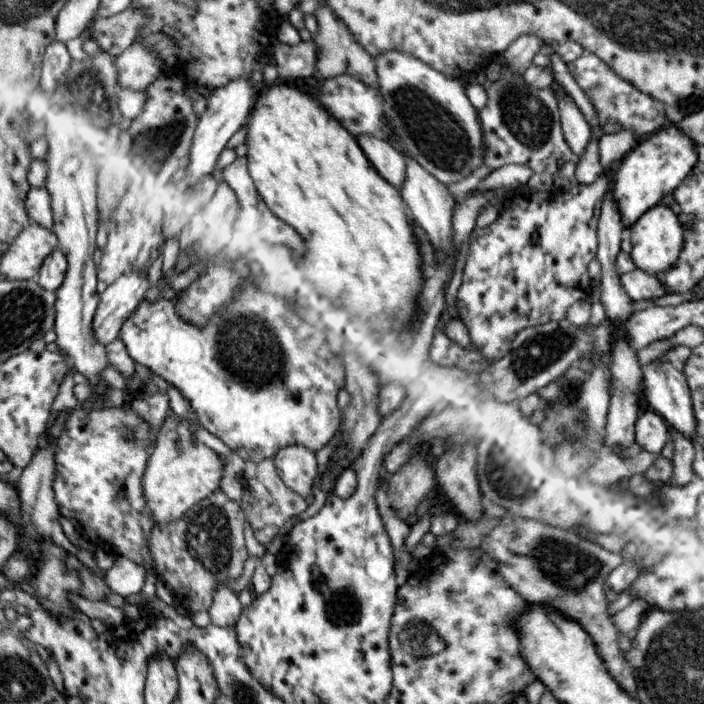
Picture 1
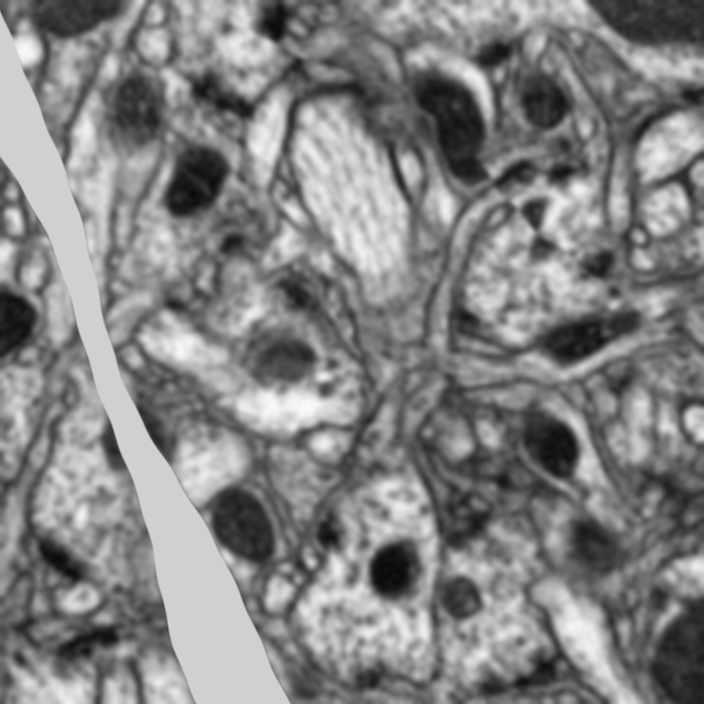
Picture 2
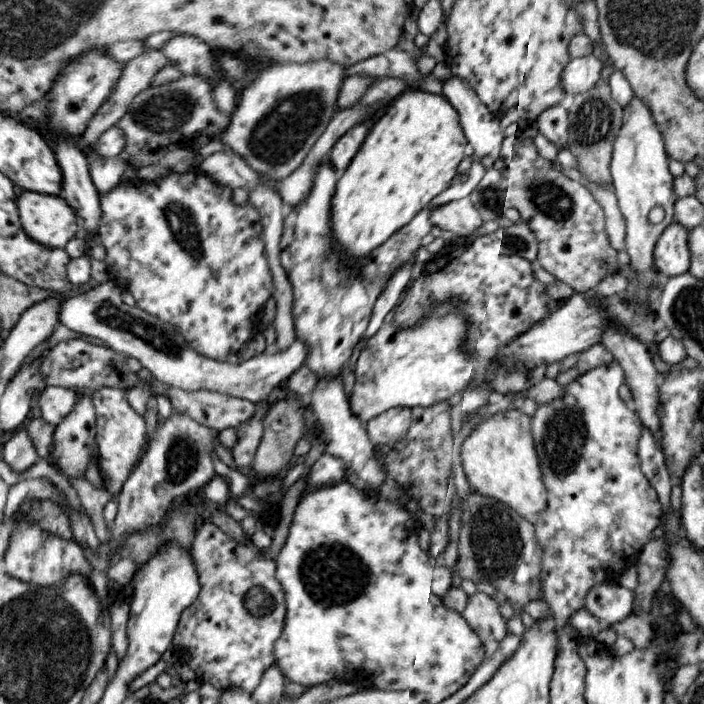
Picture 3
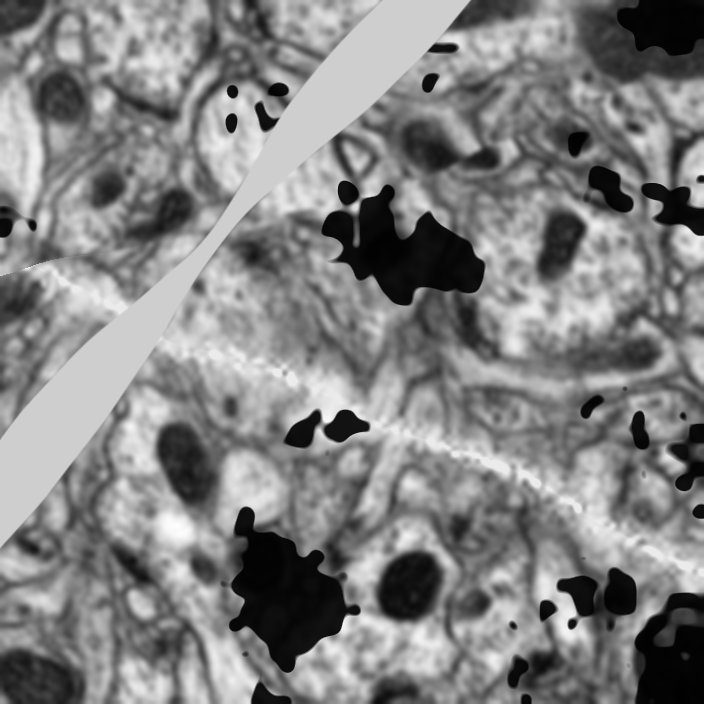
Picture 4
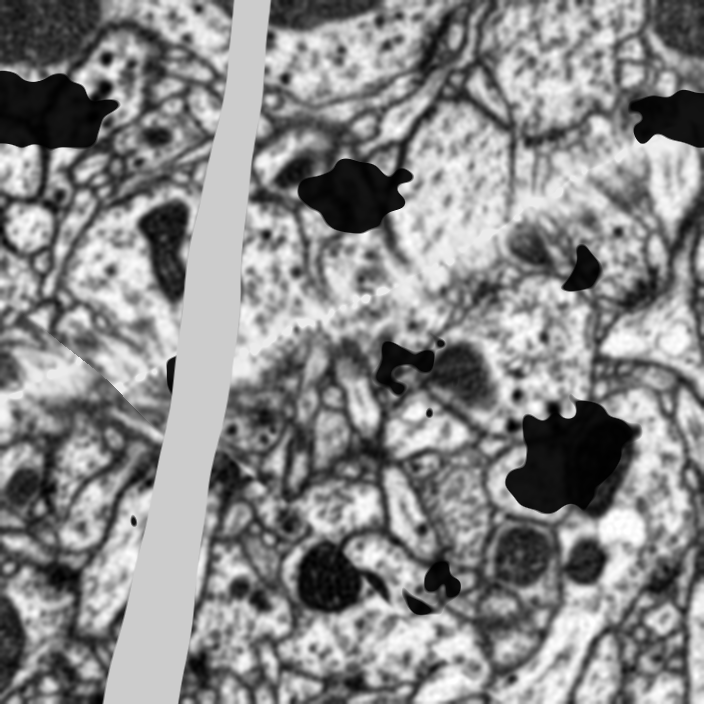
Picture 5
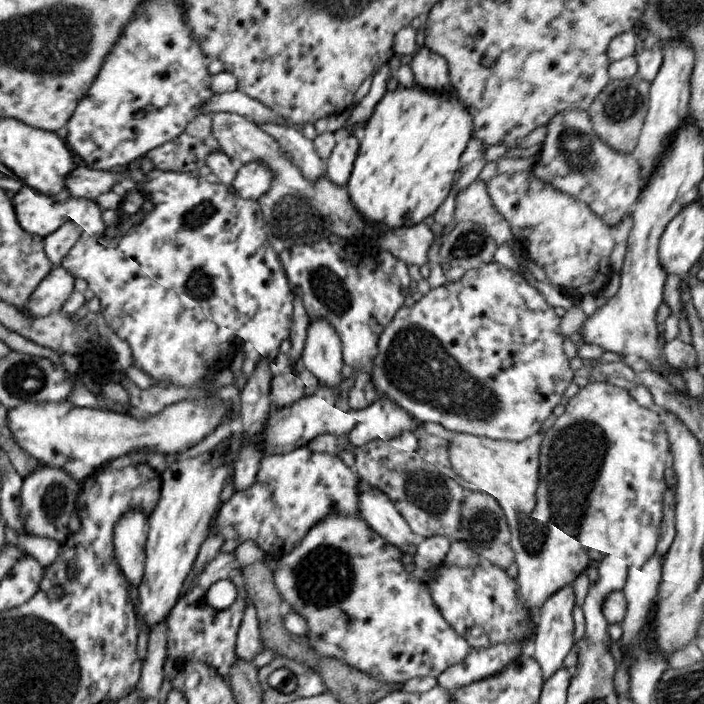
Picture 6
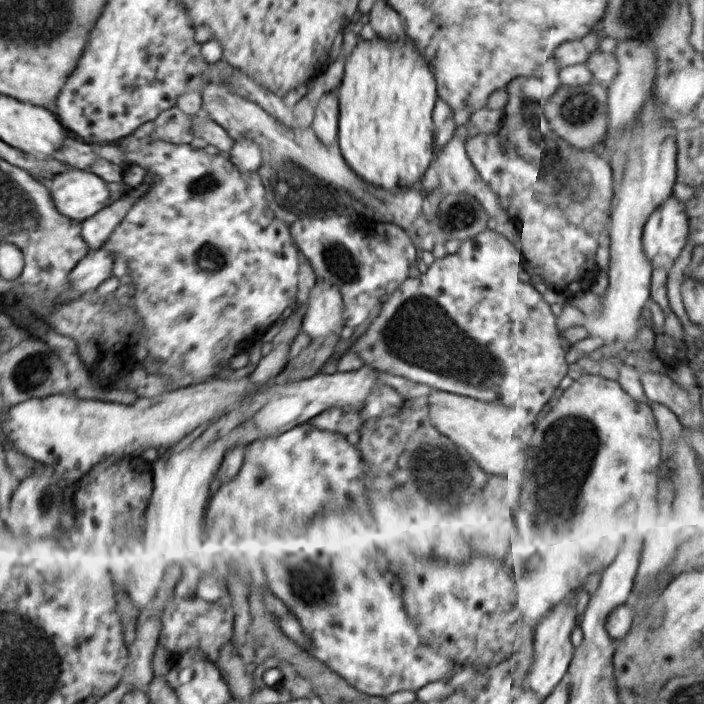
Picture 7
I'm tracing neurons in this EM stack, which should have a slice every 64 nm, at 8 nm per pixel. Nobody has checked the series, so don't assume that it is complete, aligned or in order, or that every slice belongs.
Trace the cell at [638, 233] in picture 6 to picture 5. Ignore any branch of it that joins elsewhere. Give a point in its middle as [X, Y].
[663, 333]

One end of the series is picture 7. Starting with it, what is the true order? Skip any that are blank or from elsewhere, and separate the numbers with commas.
7, 6, 5, 4, 3, 2, 1

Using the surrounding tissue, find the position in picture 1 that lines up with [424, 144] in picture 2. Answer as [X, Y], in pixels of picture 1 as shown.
[392, 136]

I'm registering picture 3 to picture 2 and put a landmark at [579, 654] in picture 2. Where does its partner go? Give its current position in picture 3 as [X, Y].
[155, 648]

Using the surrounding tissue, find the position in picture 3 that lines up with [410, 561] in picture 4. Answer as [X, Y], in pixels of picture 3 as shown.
[326, 550]

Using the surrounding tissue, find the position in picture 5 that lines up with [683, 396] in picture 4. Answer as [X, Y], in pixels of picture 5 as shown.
[7, 350]

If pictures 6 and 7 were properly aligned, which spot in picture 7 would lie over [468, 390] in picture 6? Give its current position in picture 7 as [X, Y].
[468, 354]

